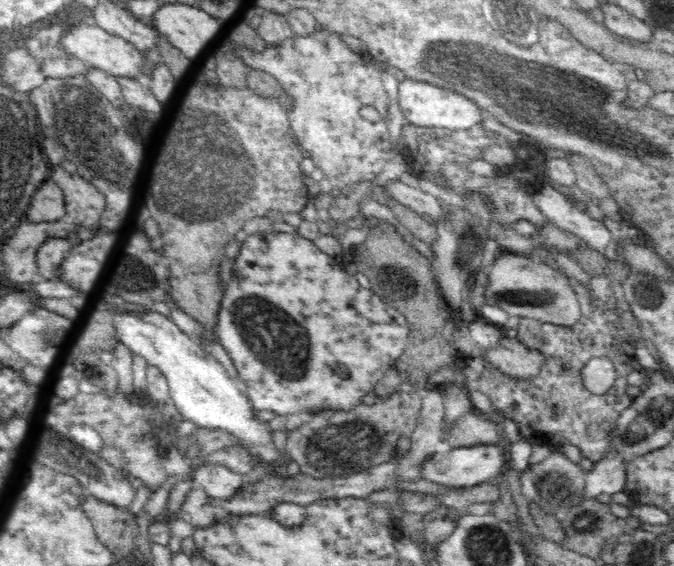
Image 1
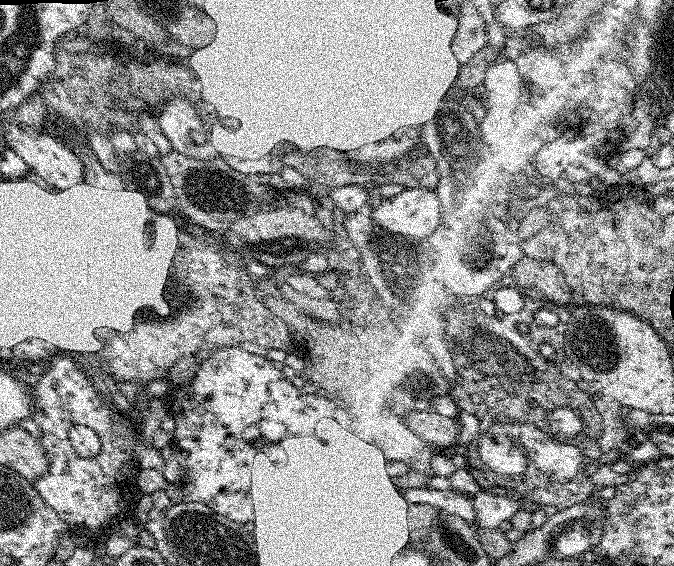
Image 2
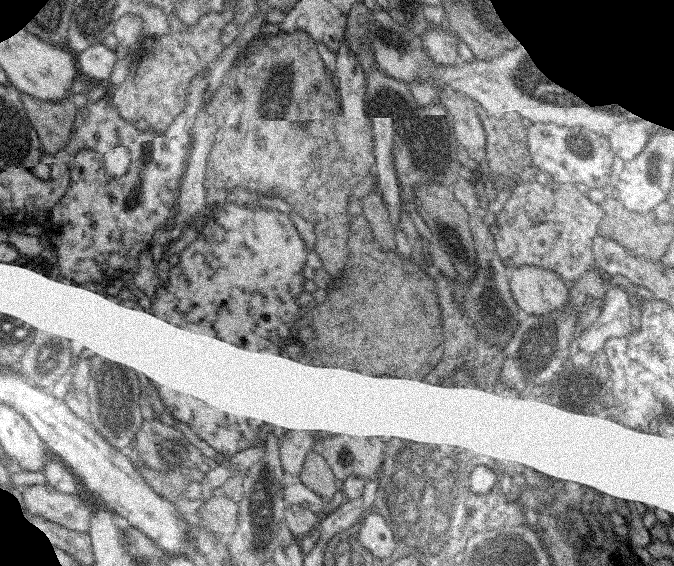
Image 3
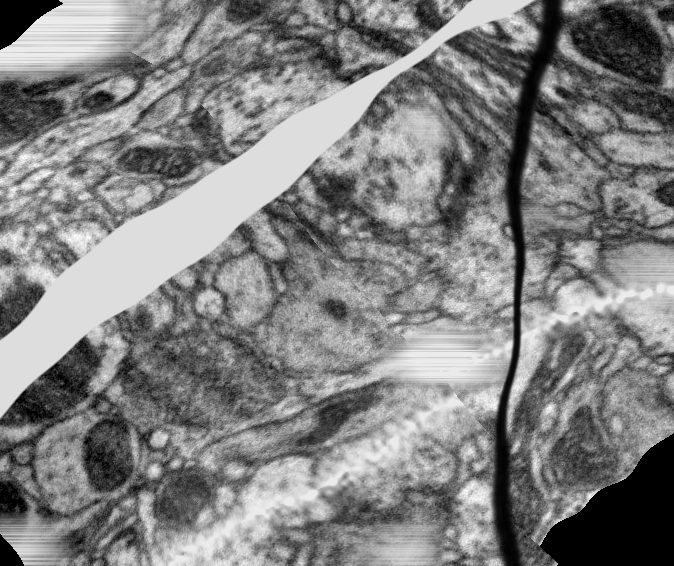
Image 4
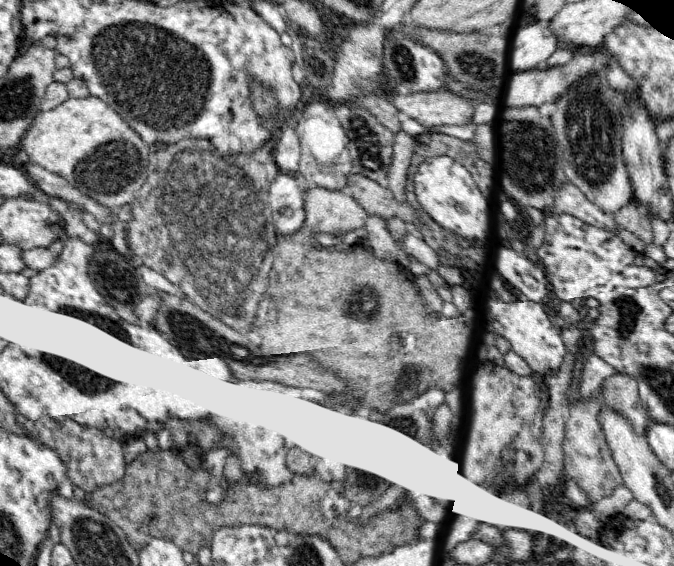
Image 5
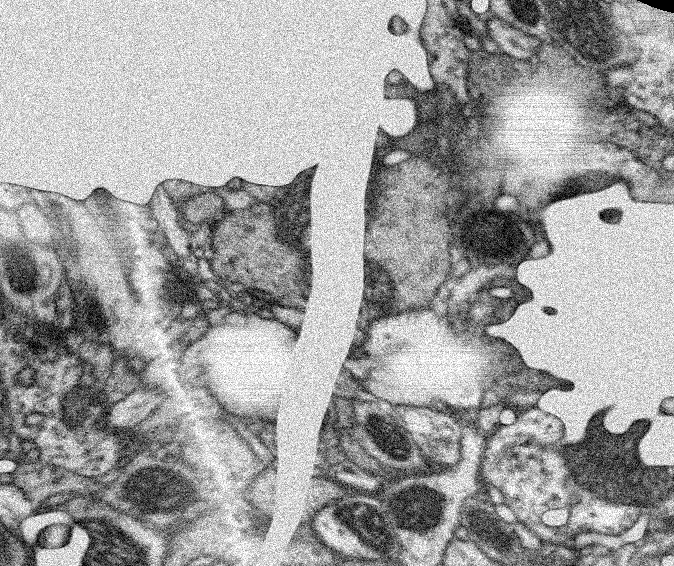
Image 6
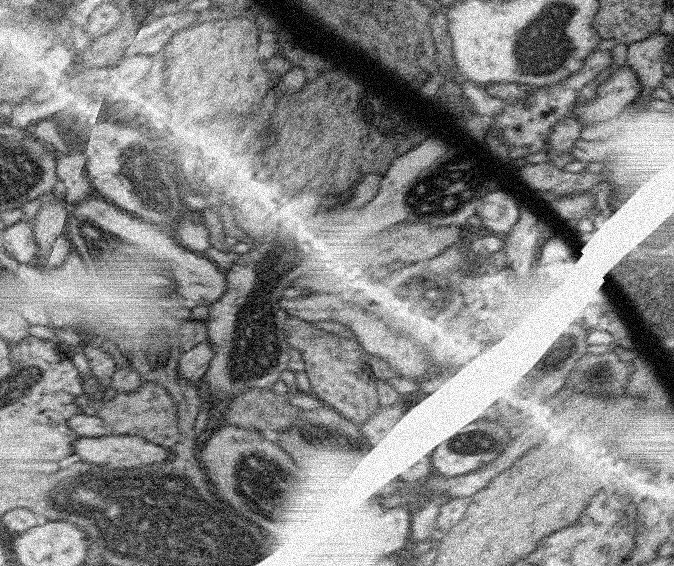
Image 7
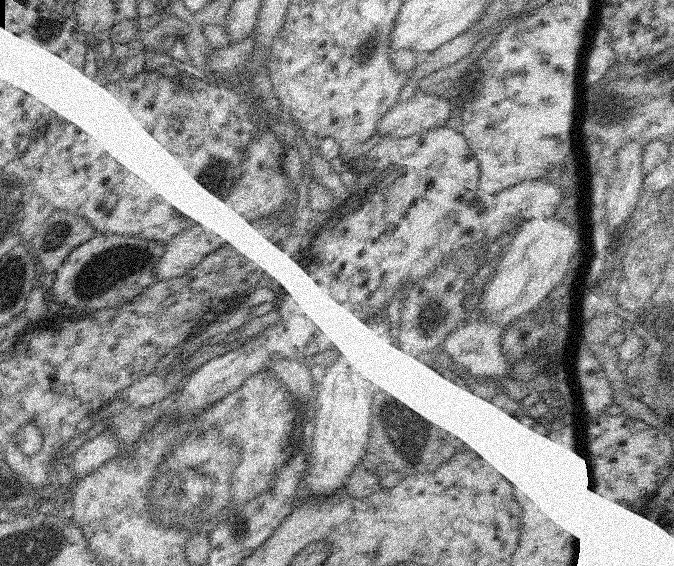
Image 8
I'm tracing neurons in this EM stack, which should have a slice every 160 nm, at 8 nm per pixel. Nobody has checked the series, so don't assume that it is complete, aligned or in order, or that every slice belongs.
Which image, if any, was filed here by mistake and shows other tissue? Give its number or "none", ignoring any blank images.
8

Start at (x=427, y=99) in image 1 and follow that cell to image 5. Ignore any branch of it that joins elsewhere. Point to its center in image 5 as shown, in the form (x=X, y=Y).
(x=60, y=376)

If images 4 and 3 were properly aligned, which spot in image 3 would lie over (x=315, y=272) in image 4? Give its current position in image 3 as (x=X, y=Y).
(x=336, y=329)

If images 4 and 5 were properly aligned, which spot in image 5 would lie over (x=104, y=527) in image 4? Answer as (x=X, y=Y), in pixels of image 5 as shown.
(x=37, y=196)

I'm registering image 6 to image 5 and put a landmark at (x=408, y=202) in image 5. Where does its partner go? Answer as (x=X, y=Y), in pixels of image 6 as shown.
(x=340, y=391)

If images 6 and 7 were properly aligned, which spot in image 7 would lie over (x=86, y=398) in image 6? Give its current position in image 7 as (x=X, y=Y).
(x=164, y=334)

